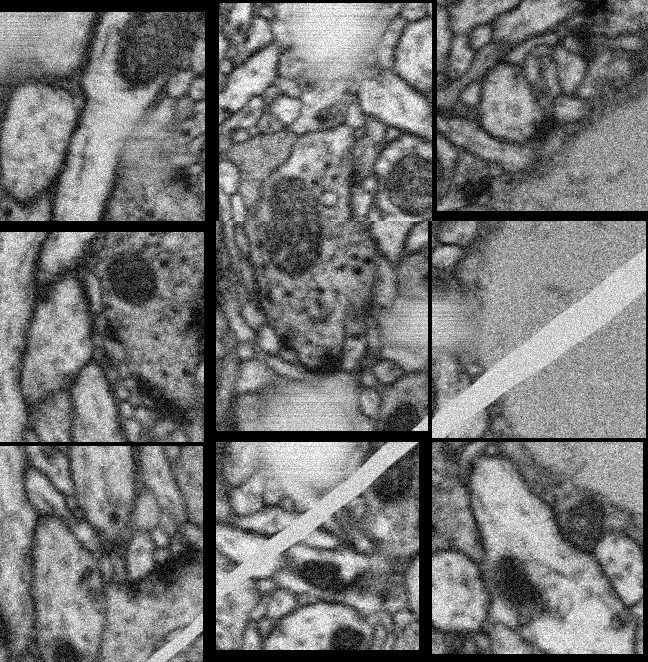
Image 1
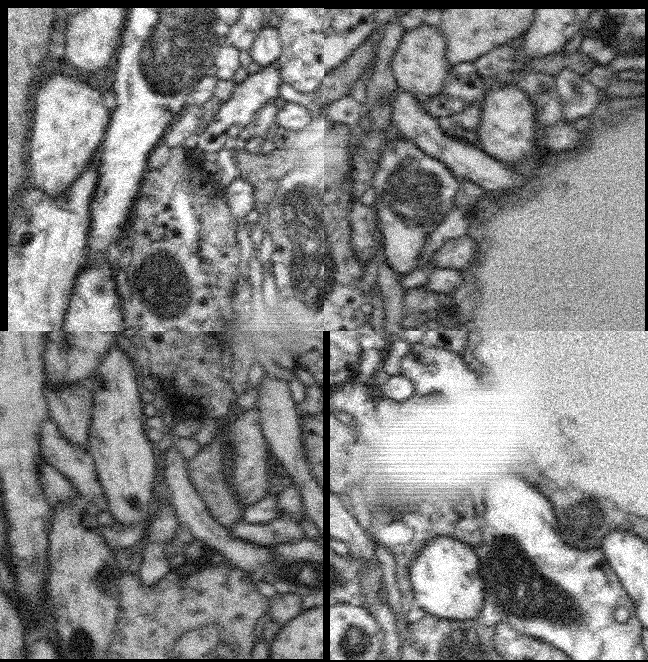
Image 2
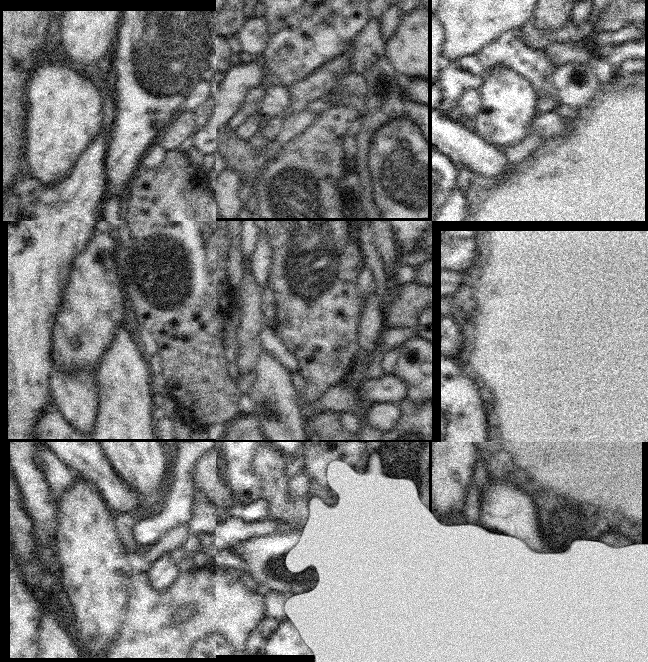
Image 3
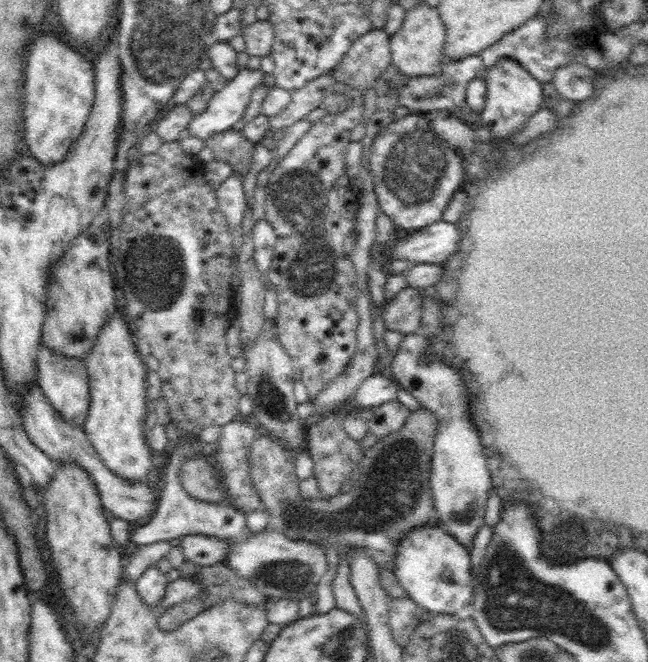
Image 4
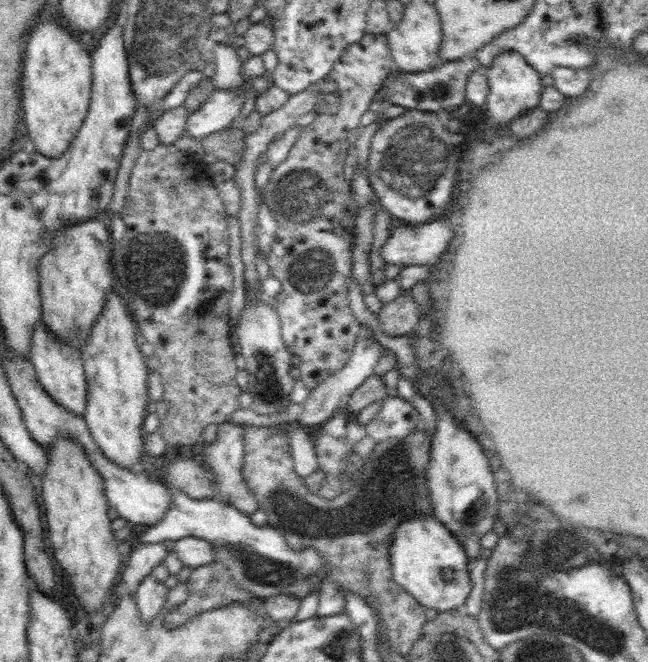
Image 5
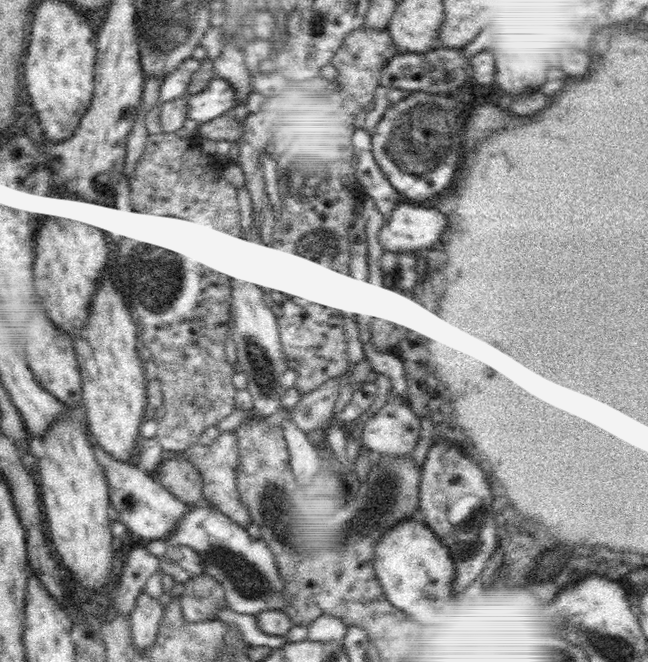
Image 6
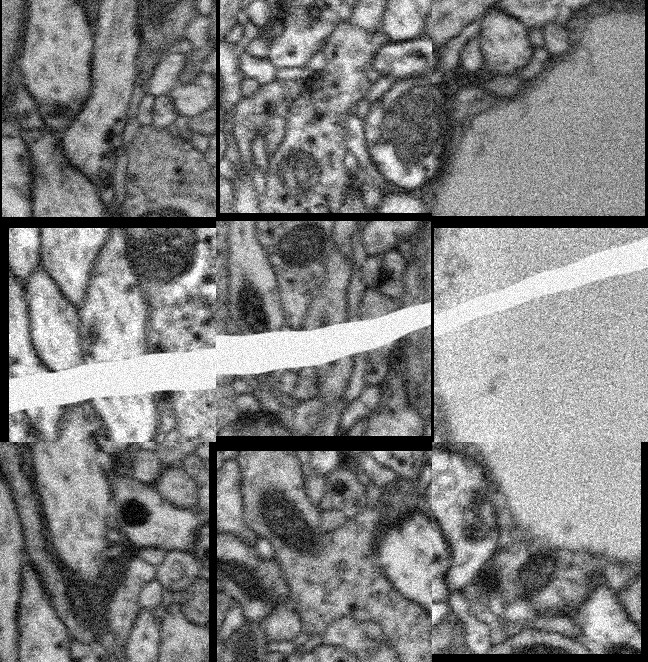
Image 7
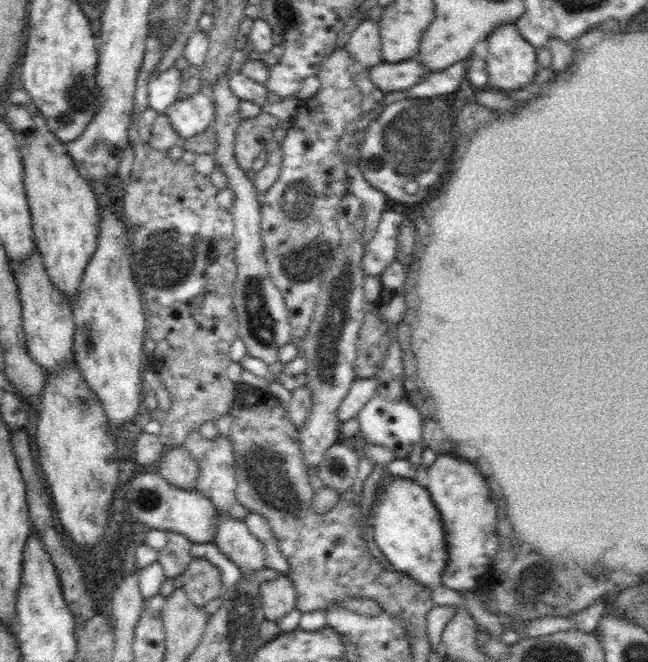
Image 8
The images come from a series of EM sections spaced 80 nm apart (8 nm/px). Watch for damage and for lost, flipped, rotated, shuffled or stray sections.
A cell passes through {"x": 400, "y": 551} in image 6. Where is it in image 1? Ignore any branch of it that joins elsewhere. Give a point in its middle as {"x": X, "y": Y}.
{"x": 452, "y": 594}

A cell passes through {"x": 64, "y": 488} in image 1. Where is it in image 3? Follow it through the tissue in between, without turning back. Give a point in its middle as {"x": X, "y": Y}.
{"x": 78, "y": 450}

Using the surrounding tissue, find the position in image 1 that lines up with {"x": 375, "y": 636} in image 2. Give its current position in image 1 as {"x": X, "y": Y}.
{"x": 364, "y": 637}

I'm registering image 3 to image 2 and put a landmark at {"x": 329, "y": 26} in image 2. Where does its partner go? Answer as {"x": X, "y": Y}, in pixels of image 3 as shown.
{"x": 327, "y": 14}

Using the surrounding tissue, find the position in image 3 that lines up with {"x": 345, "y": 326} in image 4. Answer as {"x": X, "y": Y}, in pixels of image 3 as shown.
{"x": 345, "y": 324}

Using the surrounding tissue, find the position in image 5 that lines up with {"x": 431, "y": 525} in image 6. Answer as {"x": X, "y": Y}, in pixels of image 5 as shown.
{"x": 437, "y": 510}

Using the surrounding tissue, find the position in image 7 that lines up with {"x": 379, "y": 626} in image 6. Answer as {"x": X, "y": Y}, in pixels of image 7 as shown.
{"x": 391, "y": 622}

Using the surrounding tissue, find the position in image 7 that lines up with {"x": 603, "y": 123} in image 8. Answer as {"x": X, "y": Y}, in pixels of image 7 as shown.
{"x": 594, "y": 95}

